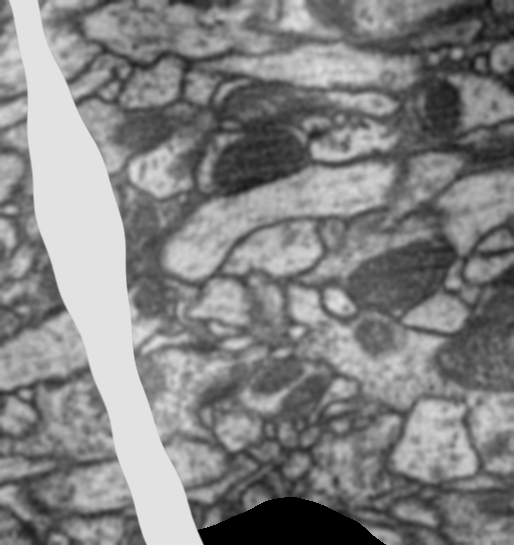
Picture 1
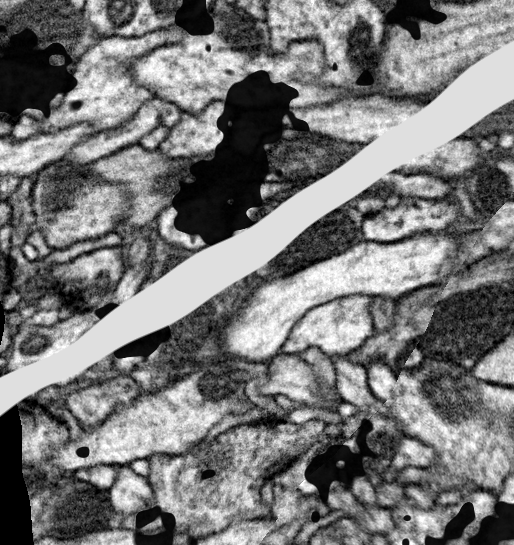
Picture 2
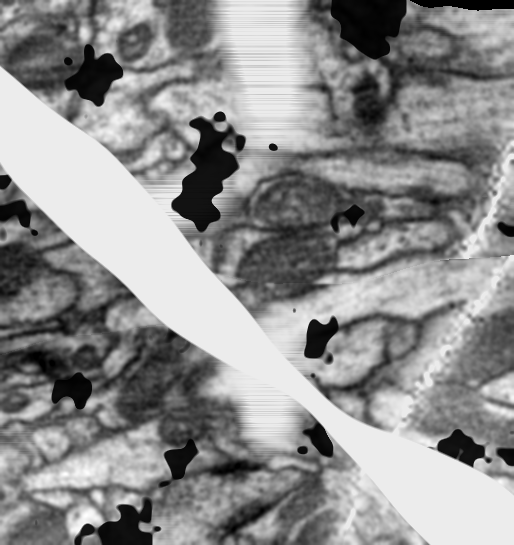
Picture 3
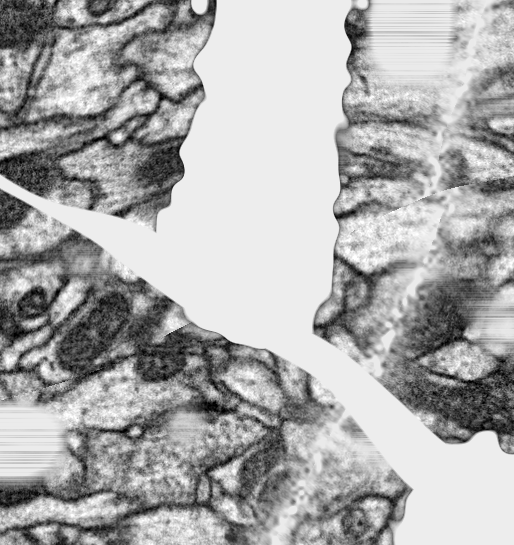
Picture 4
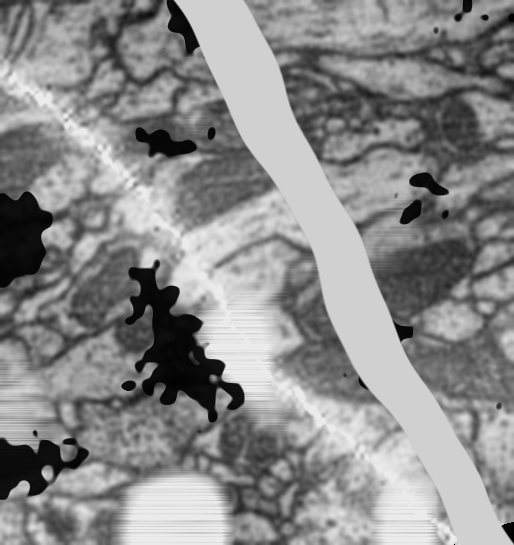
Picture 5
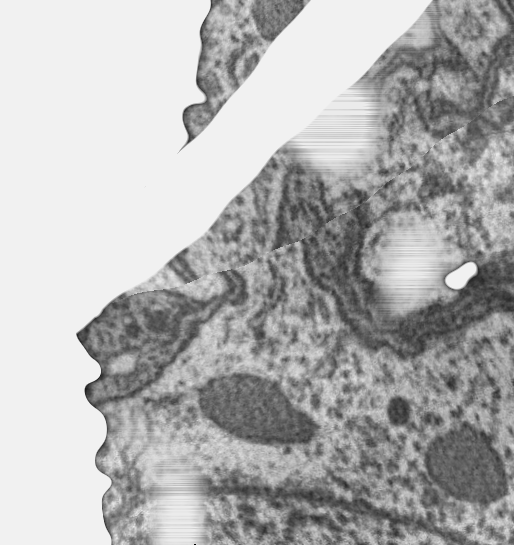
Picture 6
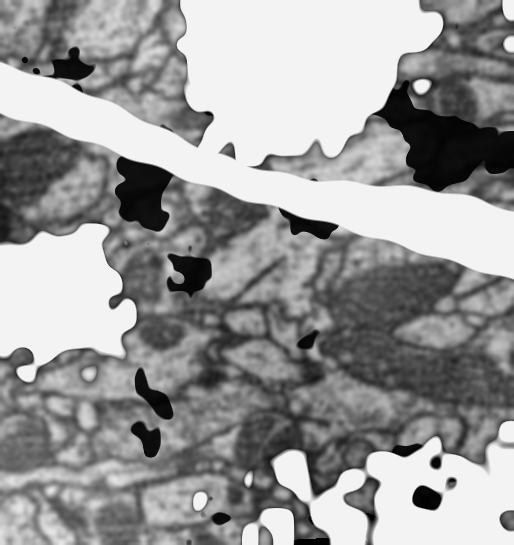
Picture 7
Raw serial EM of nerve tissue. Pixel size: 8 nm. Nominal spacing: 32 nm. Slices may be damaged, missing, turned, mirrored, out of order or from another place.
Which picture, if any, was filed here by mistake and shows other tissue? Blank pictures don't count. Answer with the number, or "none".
6

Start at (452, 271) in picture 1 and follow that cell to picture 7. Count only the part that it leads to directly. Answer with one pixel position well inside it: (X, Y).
(446, 305)

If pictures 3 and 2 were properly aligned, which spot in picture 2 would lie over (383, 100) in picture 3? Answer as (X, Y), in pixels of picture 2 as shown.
(375, 42)

